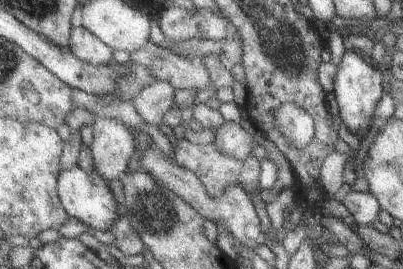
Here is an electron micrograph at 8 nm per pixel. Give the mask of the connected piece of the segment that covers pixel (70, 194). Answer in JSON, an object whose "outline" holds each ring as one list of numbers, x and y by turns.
{"outline":[[78,165,68,170,61,169,58,179,58,194,70,217,80,219,90,228,103,232,123,219,119,216,119,203,105,180,99,172,84,170]]}

